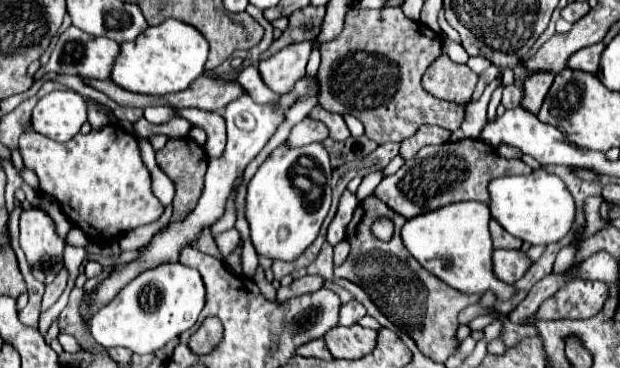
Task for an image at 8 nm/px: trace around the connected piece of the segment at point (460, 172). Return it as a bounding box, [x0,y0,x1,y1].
[375,140,531,218]

